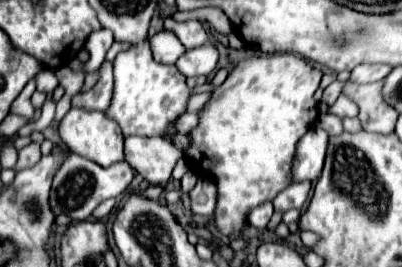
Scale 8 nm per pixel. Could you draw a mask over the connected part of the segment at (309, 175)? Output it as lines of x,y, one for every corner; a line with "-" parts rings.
319,126
309,128
309,132
301,138
295,160
293,160
293,180
295,182
301,182
301,180
313,182
319,178
321,166
325,160
327,142
329,142
329,134
323,128

